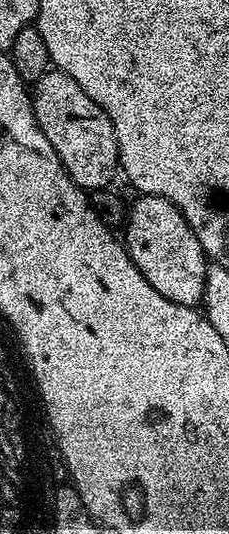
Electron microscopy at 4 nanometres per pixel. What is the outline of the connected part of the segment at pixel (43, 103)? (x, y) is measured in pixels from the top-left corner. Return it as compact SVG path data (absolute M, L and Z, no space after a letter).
M56 67L50 68L32 86L31 100L37 125L43 135L47 135L47 143L55 147L69 178L86 191L106 188L109 180L118 176L119 162L115 127L99 103L95 103L95 99L91 99L75 79L71 79L71 75Z

